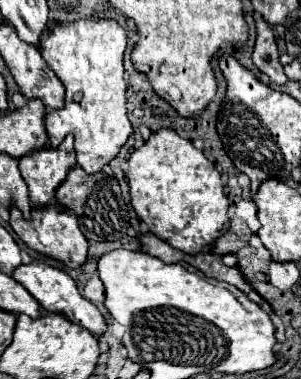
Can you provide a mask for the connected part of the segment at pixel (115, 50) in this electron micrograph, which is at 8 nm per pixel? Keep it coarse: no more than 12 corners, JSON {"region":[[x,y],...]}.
{"region":[[110,18],[54,22],[40,38],[66,88],[50,146],[74,136],[102,170],[134,132],[128,32]]}

